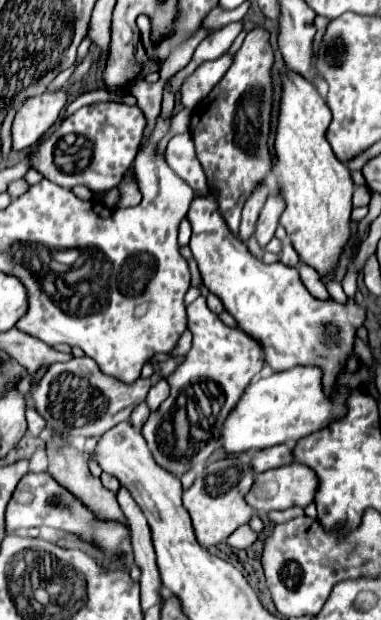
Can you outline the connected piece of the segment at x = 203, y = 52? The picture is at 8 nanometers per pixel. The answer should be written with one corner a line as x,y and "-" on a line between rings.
232,22
232,24
226,24
224,28
212,32
210,36
206,36
206,38
198,44
198,48
196,48
190,64
188,64
186,68
182,68
182,70
174,76
174,80
170,82
172,92
176,94
176,92
180,90
182,80
184,80
192,70
196,70
196,66
200,66
202,62
212,60
212,58
218,58
220,54
224,54
224,52
230,48
230,44
234,42
234,38
240,34
240,30
242,30
242,22

